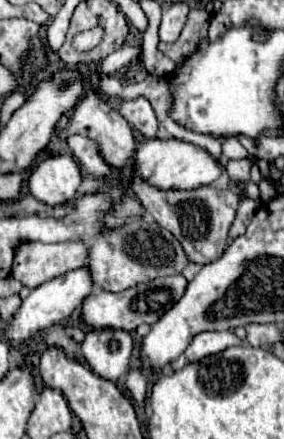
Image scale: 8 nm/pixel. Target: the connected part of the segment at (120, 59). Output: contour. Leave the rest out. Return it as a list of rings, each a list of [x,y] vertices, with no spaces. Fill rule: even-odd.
[[[125,43],[117,53],[113,53],[111,57],[107,57],[99,69],[95,71],[87,71],[85,77],[95,77],[95,75],[101,75],[101,73],[113,73],[121,67],[125,67],[127,63],[131,61],[143,61],[143,49],[139,45],[131,45],[131,43]]]

